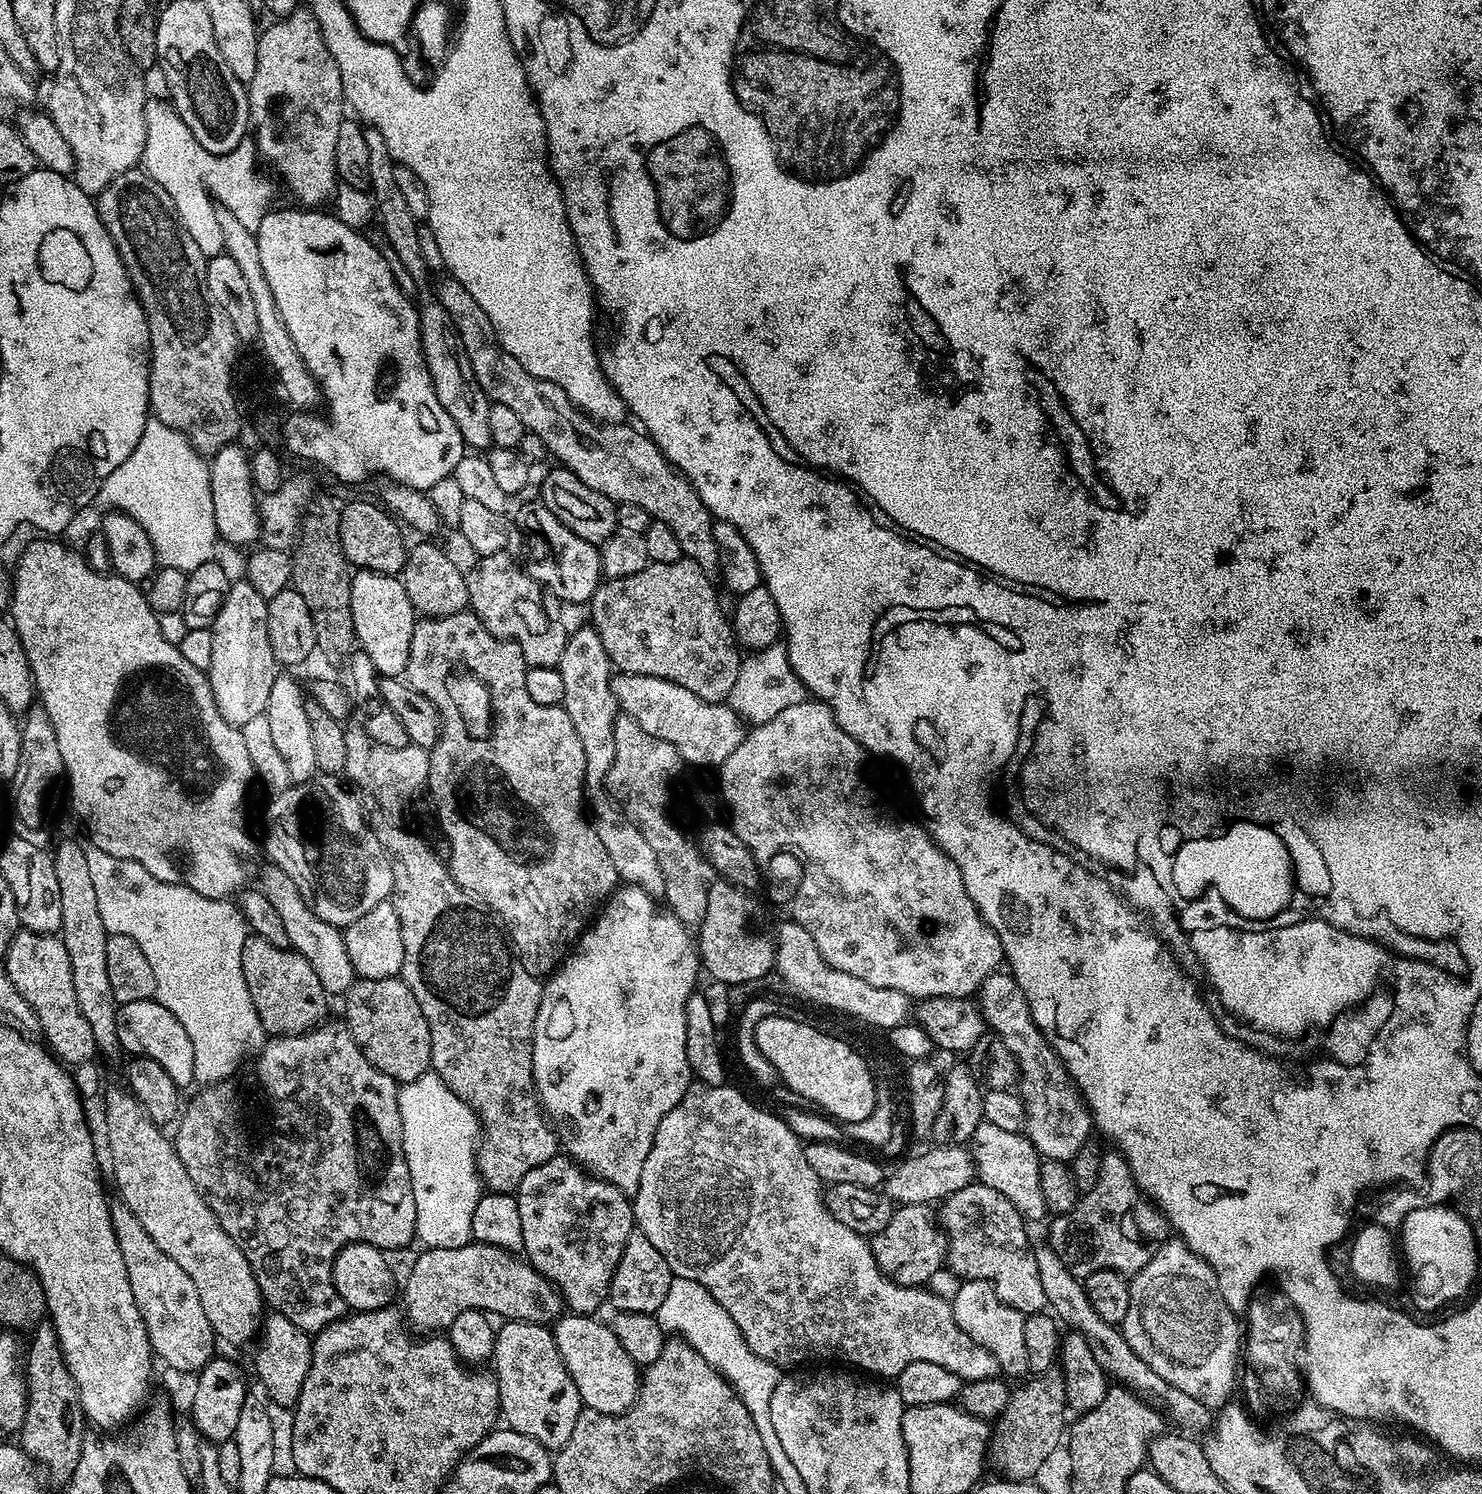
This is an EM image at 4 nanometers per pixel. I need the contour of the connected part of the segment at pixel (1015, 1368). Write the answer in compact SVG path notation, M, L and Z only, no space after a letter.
M964 1280L958 1294L950 1303L954 1322L971 1340L978 1342L978 1346L982 1346L994 1356L994 1362L998 1362L1005 1377L1024 1378L1029 1375L1024 1334L1025 1313L1002 1302L996 1294L996 1289L987 1280Z

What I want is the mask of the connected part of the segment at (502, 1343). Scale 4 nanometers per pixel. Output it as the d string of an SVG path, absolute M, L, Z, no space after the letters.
M510 1320L497 1330L494 1375L500 1391L500 1410L507 1427L534 1438L542 1447L559 1450L570 1442L574 1422L582 1411L578 1386L566 1370L551 1331L543 1324Z

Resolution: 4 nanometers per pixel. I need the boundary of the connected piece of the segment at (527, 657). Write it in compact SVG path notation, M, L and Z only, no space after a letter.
M511 551L479 557L476 569L467 573L468 602L471 611L486 626L490 634L500 640L509 640L518 645L528 668L554 668L563 656L566 633L553 613L544 609L540 601L541 585L527 571L516 565Z

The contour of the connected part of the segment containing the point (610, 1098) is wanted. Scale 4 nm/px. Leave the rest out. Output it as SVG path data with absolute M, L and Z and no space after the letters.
M650 898L616 899L607 901L606 907L595 917L594 923L580 937L567 959L547 977L543 985L540 1009L532 1035L532 1077L536 1083L540 1106L556 1133L559 1147L595 1179L618 1186L626 1194L635 1194L642 1178L642 1166L646 1166L646 1154L650 1154L650 1146L662 1118L666 1118L666 1114L670 1114L670 1110L678 1106L694 1080L692 1067L688 1065L686 1058L686 1002L697 991L696 975L701 975L702 961L690 928L673 916L671 911L664 910L659 916L656 913L657 903Z

